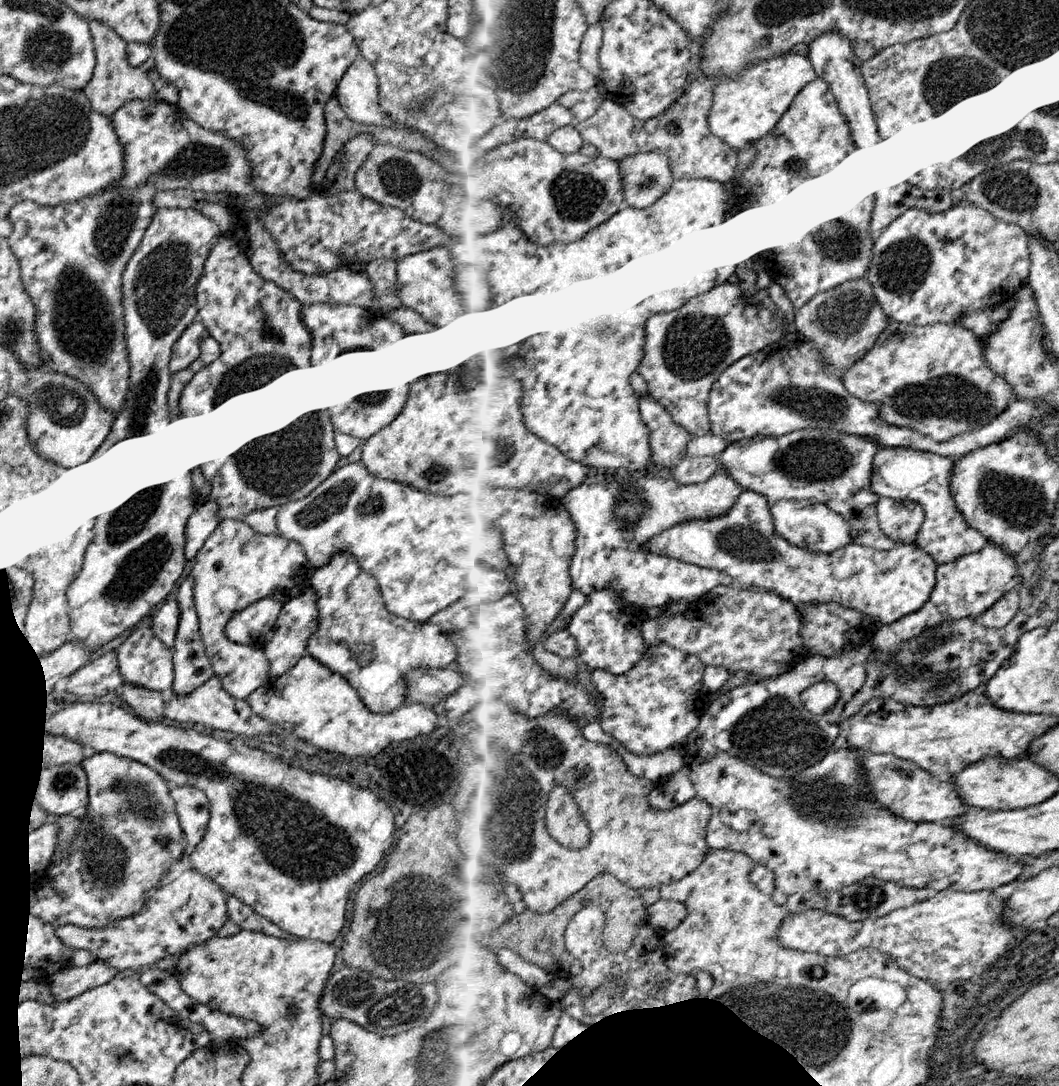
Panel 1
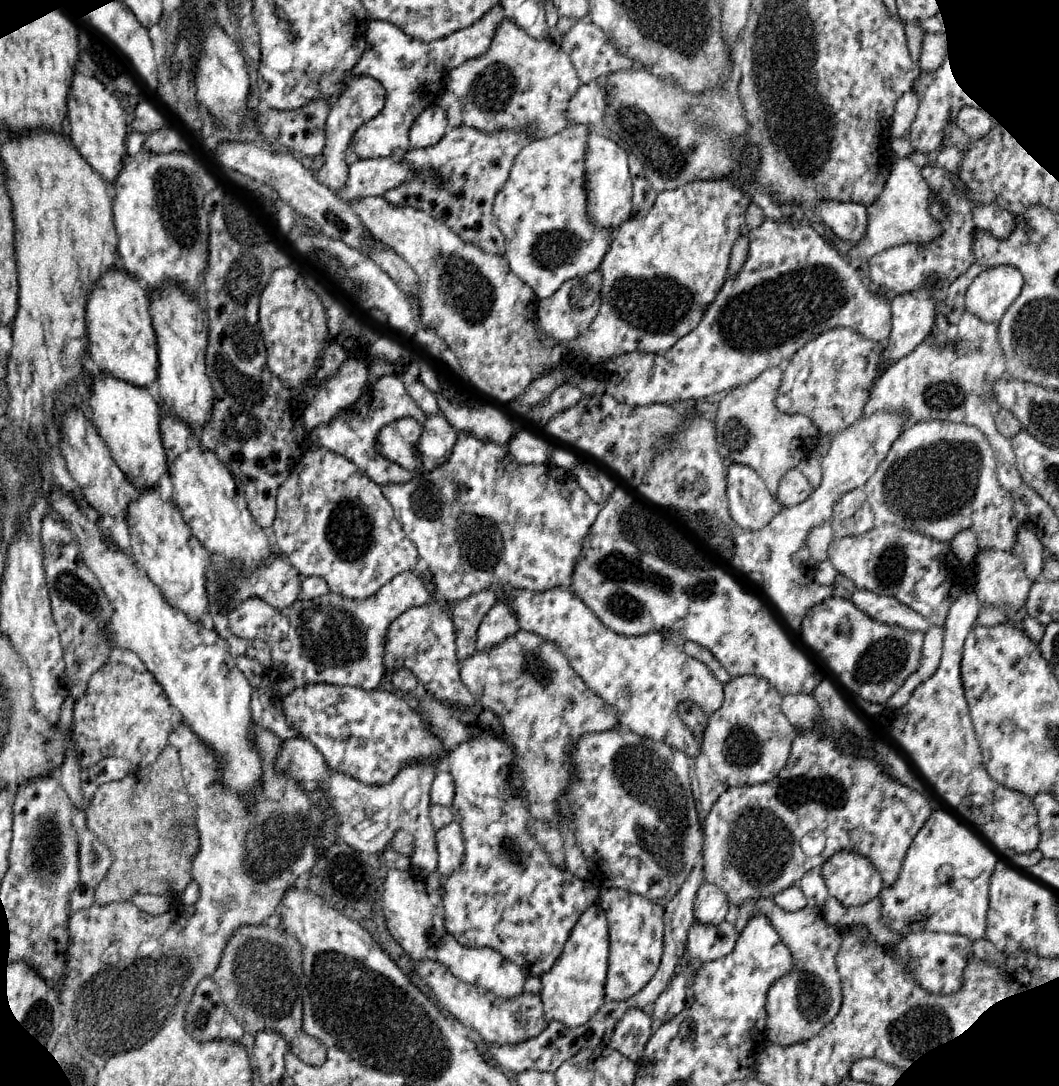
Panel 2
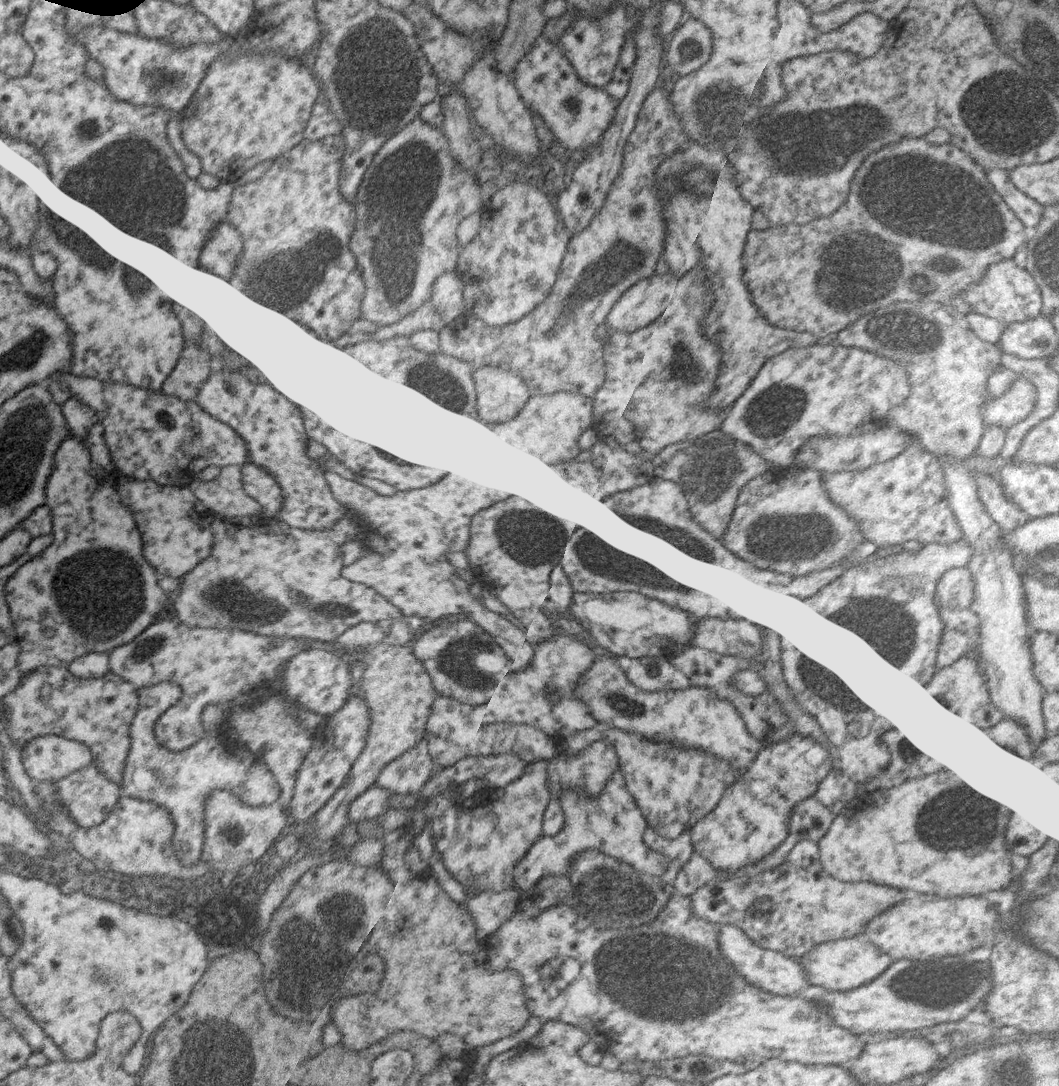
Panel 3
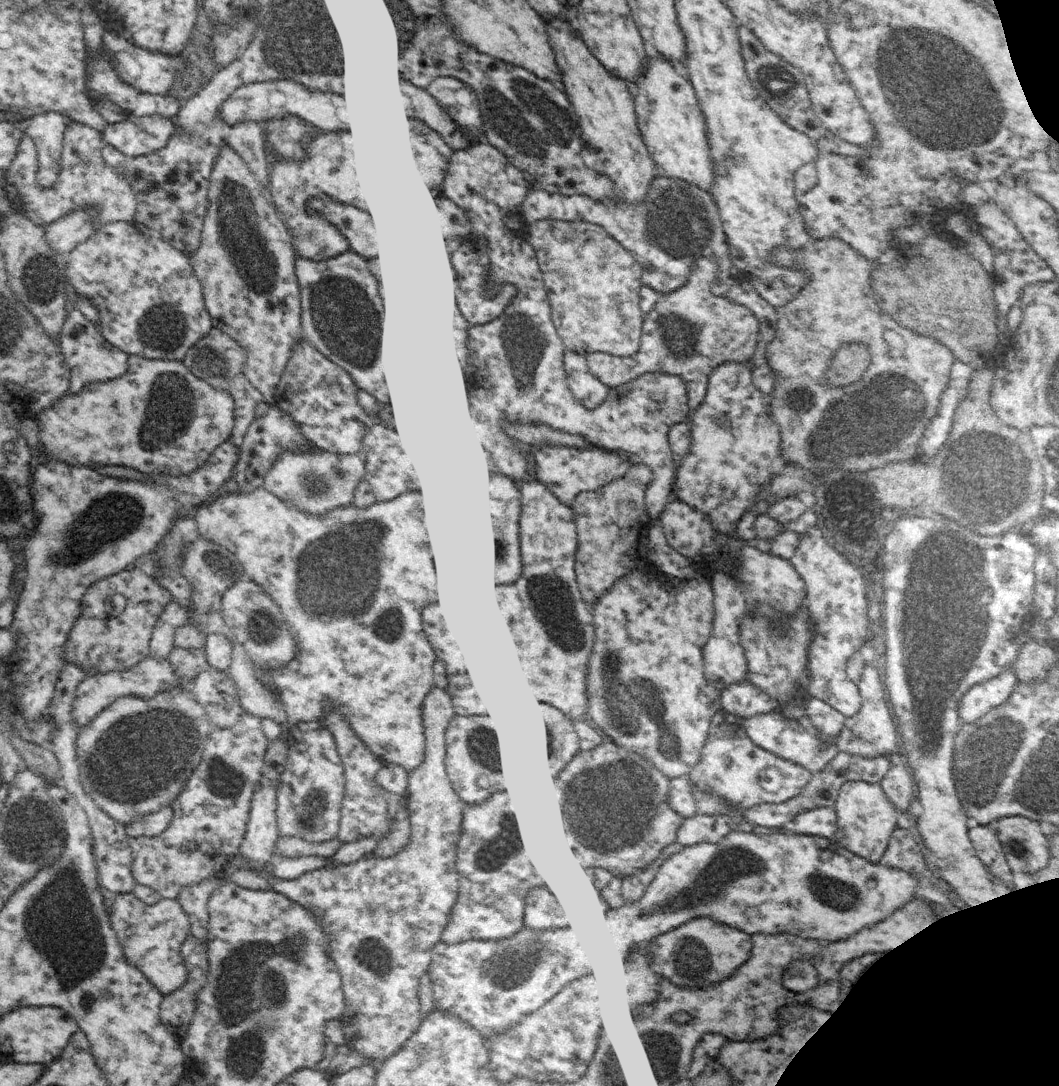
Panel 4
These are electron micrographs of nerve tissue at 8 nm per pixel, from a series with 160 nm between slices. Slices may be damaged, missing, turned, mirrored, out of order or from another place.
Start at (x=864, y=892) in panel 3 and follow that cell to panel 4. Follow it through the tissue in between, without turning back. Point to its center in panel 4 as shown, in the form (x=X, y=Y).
(x=612, y=142)

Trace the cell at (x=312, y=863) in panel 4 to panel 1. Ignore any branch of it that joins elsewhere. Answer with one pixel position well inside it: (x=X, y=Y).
(x=357, y=95)

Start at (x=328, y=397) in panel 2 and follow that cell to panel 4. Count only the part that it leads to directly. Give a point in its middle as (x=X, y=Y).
(x=675, y=223)

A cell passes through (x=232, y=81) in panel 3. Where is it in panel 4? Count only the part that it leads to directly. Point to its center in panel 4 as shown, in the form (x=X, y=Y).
(x=151, y=938)

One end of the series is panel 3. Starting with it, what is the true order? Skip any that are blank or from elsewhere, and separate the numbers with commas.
3, 1, 4, 2

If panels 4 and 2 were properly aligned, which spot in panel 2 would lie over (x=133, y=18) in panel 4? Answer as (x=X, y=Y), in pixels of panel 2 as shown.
(x=331, y=53)

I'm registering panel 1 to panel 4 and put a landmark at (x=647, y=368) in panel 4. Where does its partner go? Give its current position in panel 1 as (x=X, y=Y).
(x=648, y=644)

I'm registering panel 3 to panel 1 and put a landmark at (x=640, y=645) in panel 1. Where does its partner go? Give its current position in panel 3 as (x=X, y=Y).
(x=487, y=775)

